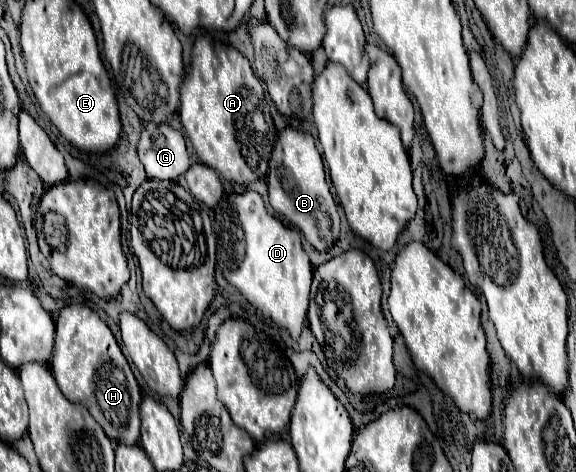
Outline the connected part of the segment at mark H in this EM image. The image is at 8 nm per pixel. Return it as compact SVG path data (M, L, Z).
M72 304L62 308L56 316L56 346L50 358L50 372L60 390L72 402L88 408L94 420L114 442L136 444L140 438L140 386L124 358L108 324L88 306Z

